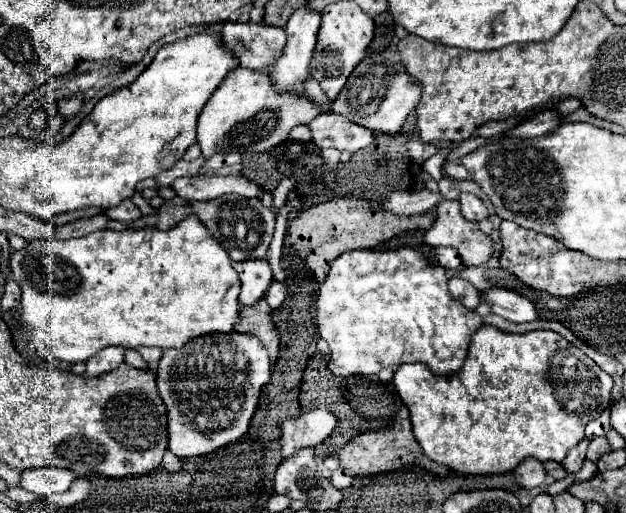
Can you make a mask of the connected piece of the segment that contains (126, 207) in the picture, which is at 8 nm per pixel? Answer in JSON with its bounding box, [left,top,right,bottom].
[106,198,142,222]

